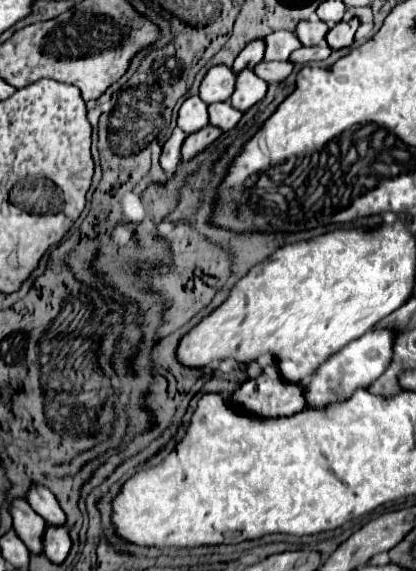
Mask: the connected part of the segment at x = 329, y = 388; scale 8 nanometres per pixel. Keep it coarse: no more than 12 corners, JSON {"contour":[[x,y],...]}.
{"contour":[[378,327],[318,367],[308,407],[344,401],[392,363],[396,331]]}

